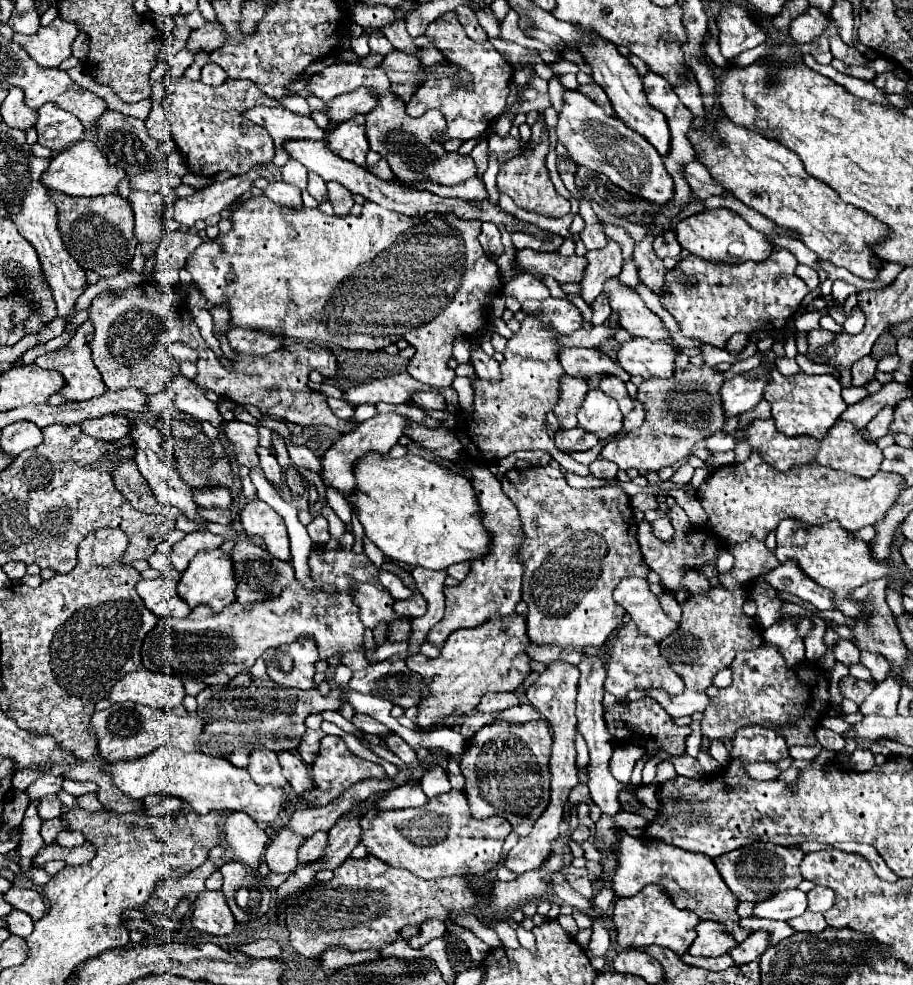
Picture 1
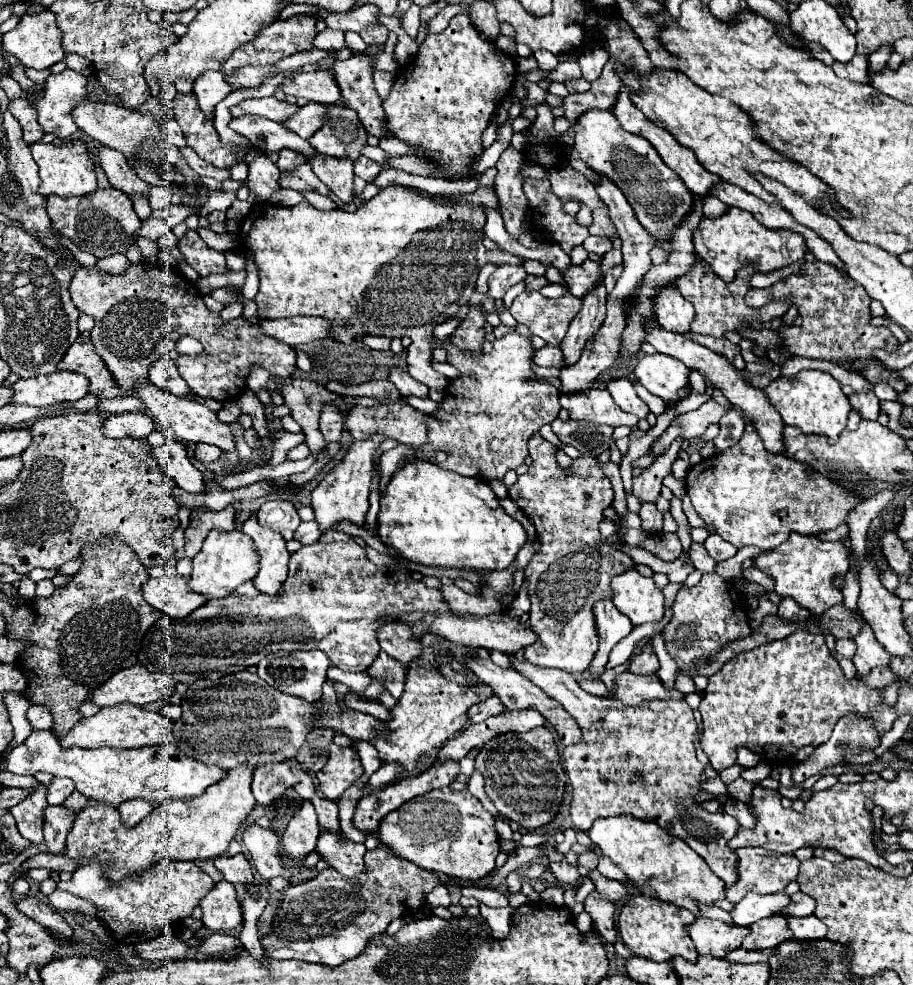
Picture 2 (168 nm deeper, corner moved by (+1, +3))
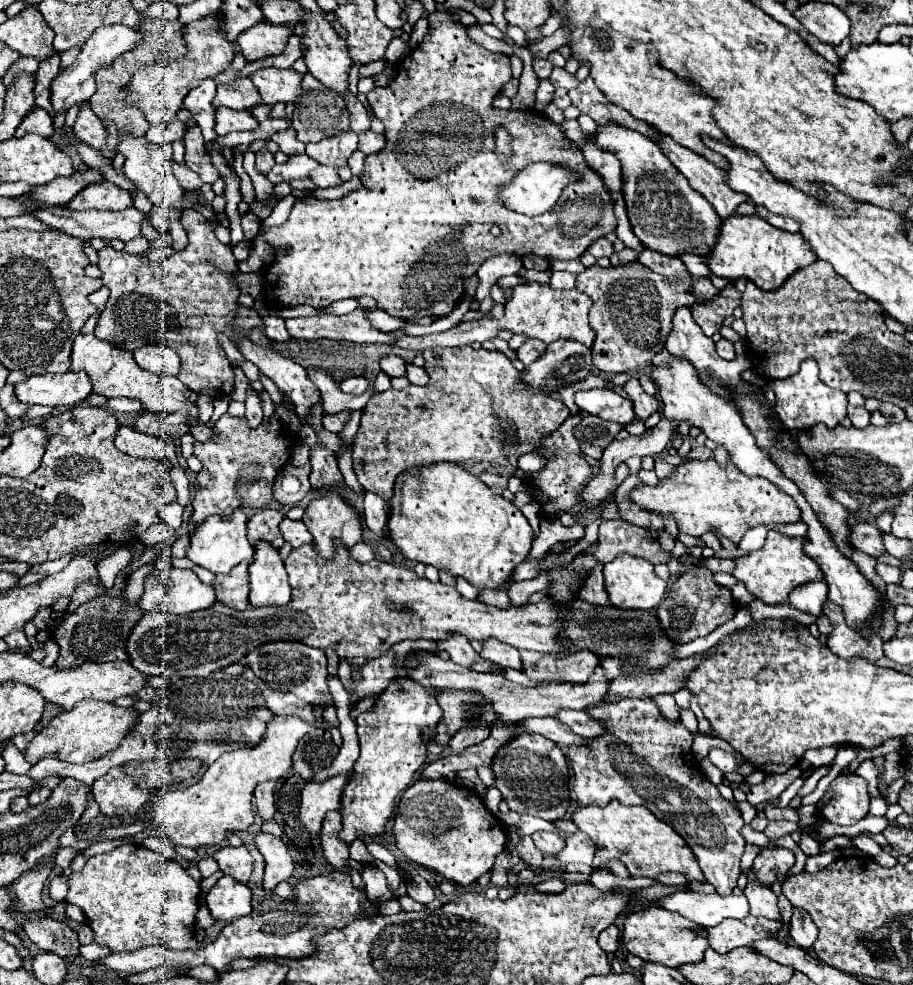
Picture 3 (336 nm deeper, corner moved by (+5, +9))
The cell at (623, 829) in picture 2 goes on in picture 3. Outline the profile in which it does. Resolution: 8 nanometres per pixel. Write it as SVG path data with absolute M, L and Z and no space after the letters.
M612 800L604 808L588 806L588 808L576 810L572 814L572 822L584 834L588 834L596 844L594 868L598 868L600 864L606 864L612 858L618 858L626 864L630 876L658 878L660 874L666 874L666 872L678 872L686 876L688 884L704 882L704 874L696 864L696 856L692 856L692 850L688 848L684 838L678 836L668 824L658 820L648 808L624 806L618 800Z

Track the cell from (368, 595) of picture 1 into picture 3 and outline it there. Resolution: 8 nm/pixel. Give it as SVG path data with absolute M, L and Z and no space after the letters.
M410 650L412 656L420 656L420 664L412 668L412 678L420 682L422 686L436 686L436 688L454 688L462 692L476 692L484 696L486 704L498 714L500 722L518 722L522 718L532 718L532 716L554 716L562 708L572 708L572 710L584 710L590 704L600 704L608 696L608 678L604 676L604 668L598 666L594 674L590 676L588 682L584 684L550 684L550 686L538 686L538 688L526 688L516 682L510 682L502 676L494 674L484 674L484 672L474 672L468 668L458 666L452 660L442 660L438 652L432 650Z

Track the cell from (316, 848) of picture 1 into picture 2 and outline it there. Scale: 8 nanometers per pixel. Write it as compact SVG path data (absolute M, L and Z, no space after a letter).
M324 832L318 838L316 850L320 852L322 860L330 862L334 870L338 870L340 874L344 874L348 878L366 870L366 866L364 866L366 846L364 844L354 844L344 836L338 838L336 834Z

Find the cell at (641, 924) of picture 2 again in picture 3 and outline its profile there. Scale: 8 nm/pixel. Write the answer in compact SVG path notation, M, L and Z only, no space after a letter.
M648 906L624 918L622 942L630 954L640 956L642 960L652 960L656 964L678 968L680 964L700 962L708 948L706 938L692 934L692 928L696 928L696 924L688 922L688 918L680 916L678 912L670 912L660 906Z

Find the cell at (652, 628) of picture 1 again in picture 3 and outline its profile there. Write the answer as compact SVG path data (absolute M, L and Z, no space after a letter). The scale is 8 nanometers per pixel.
M628 554L604 564L604 586L610 602L624 610L652 610L658 608L666 594L666 582L654 574L654 566L644 558L632 558Z

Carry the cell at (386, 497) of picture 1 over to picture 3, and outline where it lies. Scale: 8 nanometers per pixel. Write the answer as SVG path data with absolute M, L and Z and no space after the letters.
M452 462L410 468L400 478L404 480L394 486L386 522L386 532L392 544L396 544L408 560L430 564L438 570L450 572L452 576L464 576L480 590L498 590L506 586L512 570L526 560L532 546L534 532L526 516L510 500L494 494L482 480Z

